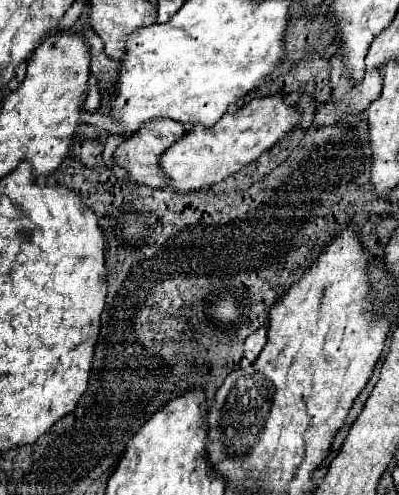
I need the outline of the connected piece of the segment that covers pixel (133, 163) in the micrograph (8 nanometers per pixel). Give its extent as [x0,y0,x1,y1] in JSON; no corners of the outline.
[114,120,186,188]

